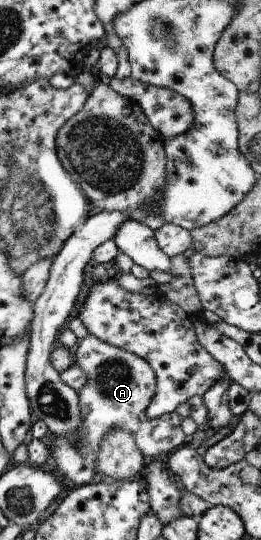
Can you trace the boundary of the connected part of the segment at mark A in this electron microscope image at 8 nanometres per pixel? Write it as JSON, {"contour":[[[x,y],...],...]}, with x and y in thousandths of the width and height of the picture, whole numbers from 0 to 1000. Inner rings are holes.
{"contour":[[[337,619],[295,633],[276,648],[280,672],[326,694],[330,709],[295,726],[307,787],[287,800],[303,817],[241,806],[188,807],[188,852],[195,872],[253,906],[307,902],[352,889],[368,876],[379,828],[398,807],[429,794],[487,798],[517,817],[525,833],[552,848],[598,848],[609,841],[651,841],[705,822],[709,806],[690,794],[690,770],[628,767],[575,776],[556,757],[594,730],[594,694],[575,678],[510,654],[387,633]]]}

